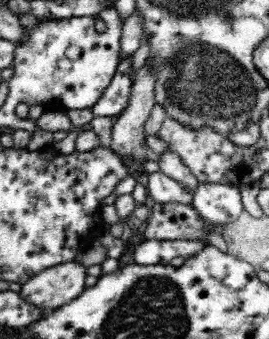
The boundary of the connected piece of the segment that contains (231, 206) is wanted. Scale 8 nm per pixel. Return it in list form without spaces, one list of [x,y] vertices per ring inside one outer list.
[[[199,182],[192,205],[199,215],[214,223],[232,223],[243,212],[239,187],[233,183]]]

